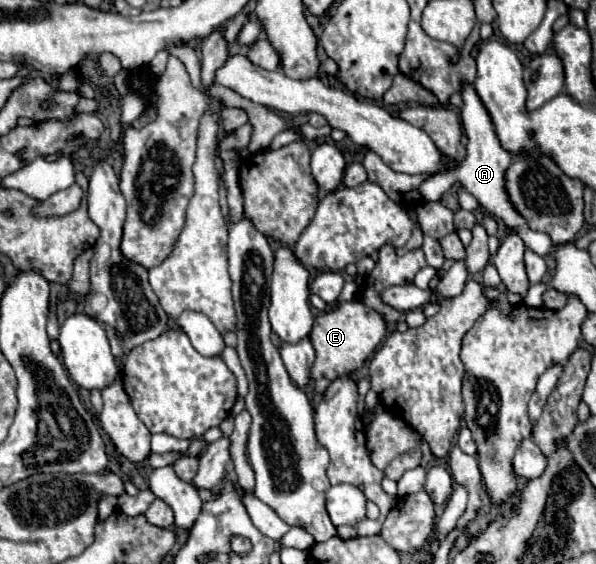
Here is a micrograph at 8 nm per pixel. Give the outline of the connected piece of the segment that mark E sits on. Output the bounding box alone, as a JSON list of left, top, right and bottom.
[309,300,385,380]

